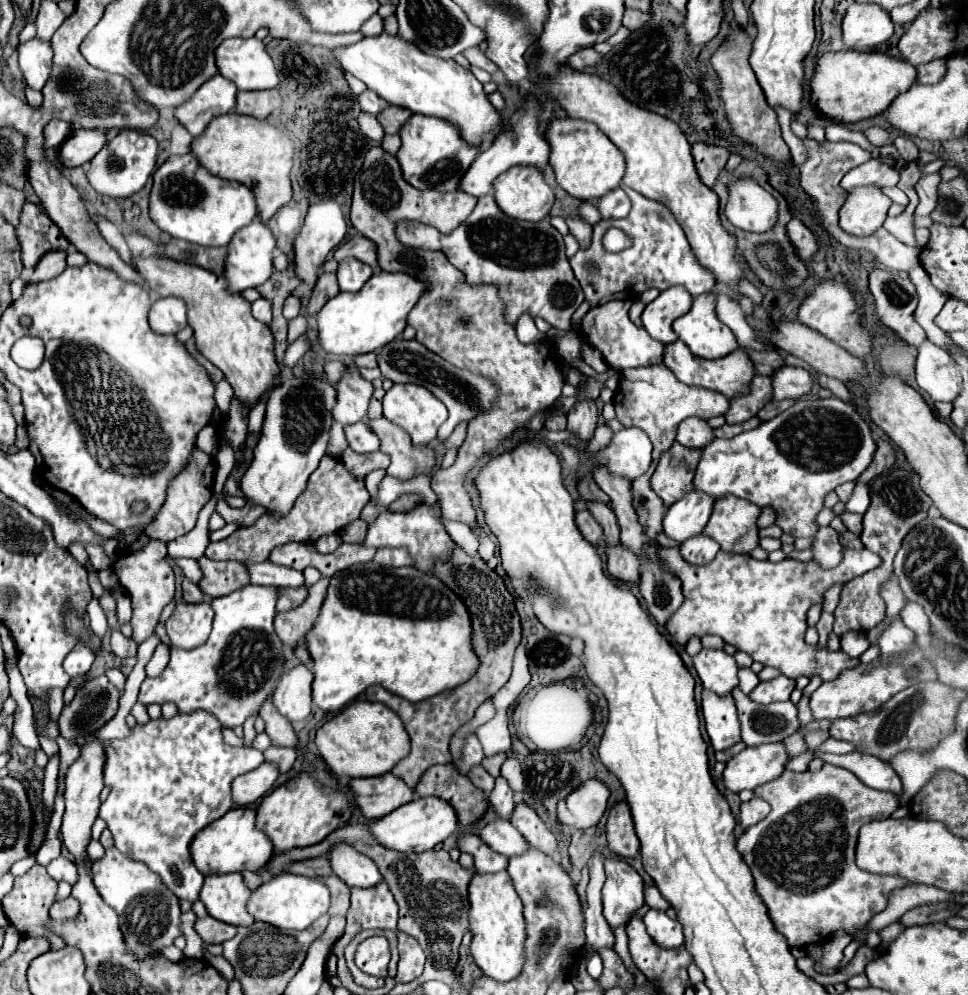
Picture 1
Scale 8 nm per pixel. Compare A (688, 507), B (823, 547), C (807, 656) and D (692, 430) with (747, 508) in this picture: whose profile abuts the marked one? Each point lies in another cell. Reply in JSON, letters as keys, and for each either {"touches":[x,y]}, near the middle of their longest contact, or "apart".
{"A":{"touches":[711,515]},"B":"apart","C":{"touches":[734,552]},"D":"apart"}

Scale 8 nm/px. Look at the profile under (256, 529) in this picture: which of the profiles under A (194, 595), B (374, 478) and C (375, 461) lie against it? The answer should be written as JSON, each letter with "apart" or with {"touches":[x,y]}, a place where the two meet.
{"A":"apart","B":{"touches":[367,489]},"C":{"touches":[349,471]}}

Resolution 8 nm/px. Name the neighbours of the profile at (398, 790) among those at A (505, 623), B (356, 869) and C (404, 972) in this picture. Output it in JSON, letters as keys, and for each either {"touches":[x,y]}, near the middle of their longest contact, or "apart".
{"A":{"touches":[402,779]},"B":"apart","C":"apart"}

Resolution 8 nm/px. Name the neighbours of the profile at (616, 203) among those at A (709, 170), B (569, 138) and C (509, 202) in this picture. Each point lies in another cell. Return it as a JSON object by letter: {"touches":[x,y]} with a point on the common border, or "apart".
{"A":"apart","B":{"touches":[609,192]},"C":"apart"}

